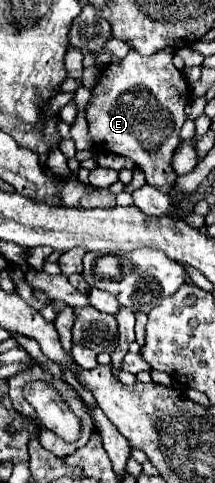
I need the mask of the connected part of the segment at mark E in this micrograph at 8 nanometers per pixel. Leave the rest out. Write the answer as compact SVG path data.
M130 48L118 65L110 64L100 72L98 86L92 88L90 102L86 106L88 130L94 148L100 152L112 152L134 160L134 164L146 174L146 182L160 192L168 194L178 174L172 168L174 150L180 144L180 128L186 118L188 82L173 64L173 54L163 50L151 56L142 56Z

